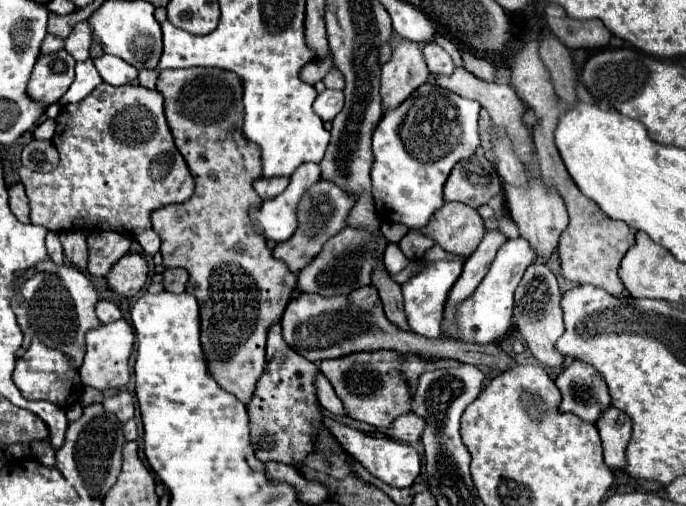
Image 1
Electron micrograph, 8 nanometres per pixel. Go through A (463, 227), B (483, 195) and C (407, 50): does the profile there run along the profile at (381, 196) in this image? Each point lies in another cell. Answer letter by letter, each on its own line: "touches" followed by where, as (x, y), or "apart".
A: touches (432, 215)
B: touches (452, 169)
C: touches (408, 97)

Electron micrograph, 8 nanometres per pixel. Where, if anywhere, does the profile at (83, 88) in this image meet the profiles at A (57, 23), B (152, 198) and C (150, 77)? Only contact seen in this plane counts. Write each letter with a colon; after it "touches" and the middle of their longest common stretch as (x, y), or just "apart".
A: apart
B: touches (84, 97)
C: apart

